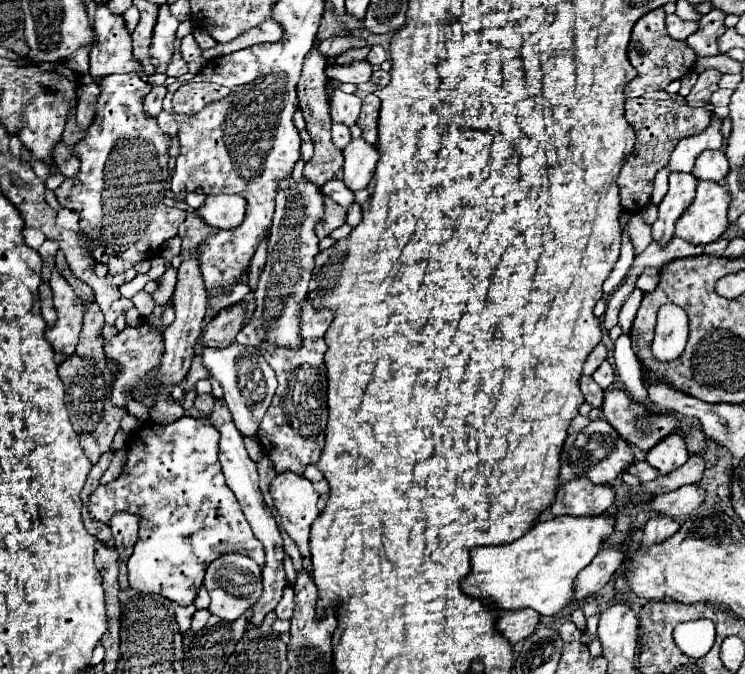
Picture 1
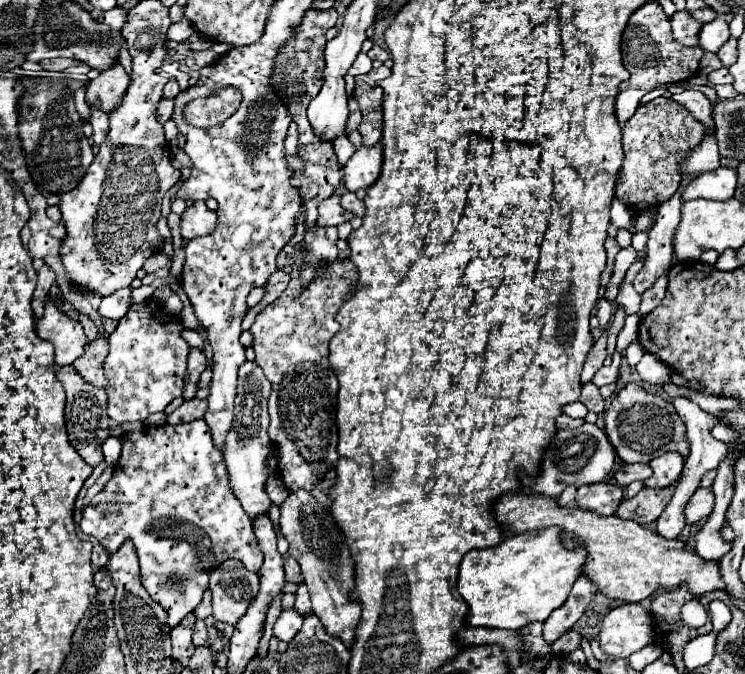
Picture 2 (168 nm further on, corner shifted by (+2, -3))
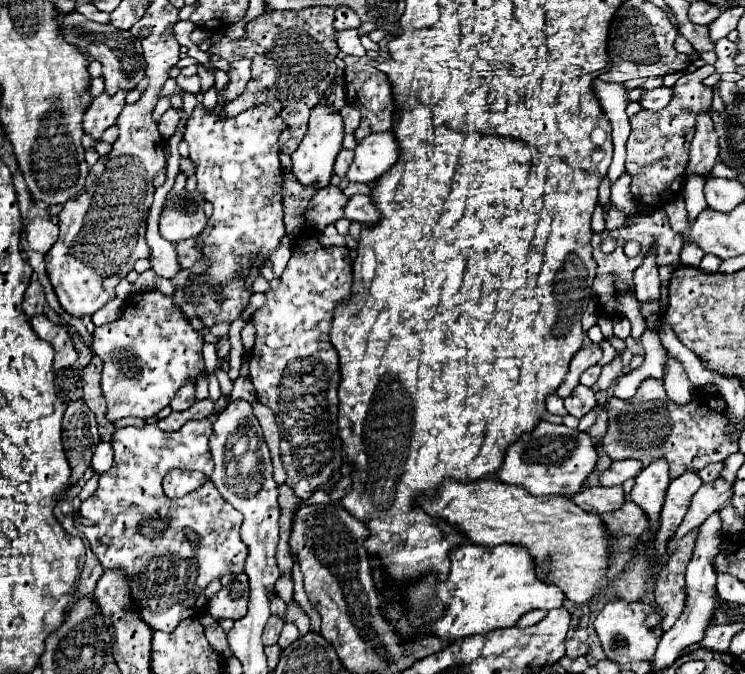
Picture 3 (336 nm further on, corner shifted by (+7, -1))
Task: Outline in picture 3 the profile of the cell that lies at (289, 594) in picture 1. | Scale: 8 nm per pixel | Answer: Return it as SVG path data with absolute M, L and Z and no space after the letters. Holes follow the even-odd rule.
M285 623L281 635L279 635L279 647L285 649L287 645L291 645L295 639L299 637L299 629L293 623Z

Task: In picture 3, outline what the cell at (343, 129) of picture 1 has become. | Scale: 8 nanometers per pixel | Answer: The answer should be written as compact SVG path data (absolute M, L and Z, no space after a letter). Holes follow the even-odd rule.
M341 149L339 155L337 155L337 159L335 159L335 173L337 173L339 177L345 177L345 171L349 169L349 163L351 163L351 161L353 161L353 151Z

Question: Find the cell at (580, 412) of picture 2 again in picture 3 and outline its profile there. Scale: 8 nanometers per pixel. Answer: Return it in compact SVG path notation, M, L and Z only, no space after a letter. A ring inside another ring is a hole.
M549 395L547 401L545 401L545 405L547 405L547 411L553 413L553 415L561 415L561 417L567 415L567 411L563 407L563 399L559 395Z

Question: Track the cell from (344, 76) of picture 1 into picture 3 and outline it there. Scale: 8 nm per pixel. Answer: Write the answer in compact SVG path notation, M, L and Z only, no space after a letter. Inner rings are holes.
M347 29L347 31L337 33L337 45L339 45L341 53L345 53L345 55L353 55L353 57L365 57L367 55L367 51L363 49L363 45L359 41L357 29Z

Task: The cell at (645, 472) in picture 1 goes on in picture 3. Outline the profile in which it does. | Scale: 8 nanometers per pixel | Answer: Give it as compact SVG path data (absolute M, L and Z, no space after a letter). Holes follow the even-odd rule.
M633 459L613 461L611 467L603 471L599 483L601 485L623 485L627 479L635 479L641 473L641 469L643 469L643 465Z

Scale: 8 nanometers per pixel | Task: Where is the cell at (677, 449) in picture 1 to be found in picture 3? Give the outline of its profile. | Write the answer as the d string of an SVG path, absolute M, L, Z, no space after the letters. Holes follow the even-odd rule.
M655 459L635 479L631 501L635 501L651 519L651 533L655 533L659 527L659 511L663 505L663 495L667 491L669 479L669 463L665 459Z

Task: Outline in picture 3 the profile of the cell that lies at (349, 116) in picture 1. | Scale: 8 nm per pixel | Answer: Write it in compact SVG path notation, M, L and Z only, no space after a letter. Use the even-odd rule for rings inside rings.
M345 105L341 109L341 115L343 115L343 121L345 121L345 133L353 133L359 127L359 111L351 105Z

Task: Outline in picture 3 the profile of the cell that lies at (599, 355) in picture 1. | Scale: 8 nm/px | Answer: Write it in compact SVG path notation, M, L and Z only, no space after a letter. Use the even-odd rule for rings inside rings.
M589 345L589 347L579 349L579 351L575 353L573 361L571 361L571 369L569 369L569 375L567 375L565 383L557 389L557 395L565 399L565 397L579 385L579 377L581 377L581 373L583 373L585 369L597 365L599 359L601 359L601 355L603 355L603 351L601 351L599 345Z

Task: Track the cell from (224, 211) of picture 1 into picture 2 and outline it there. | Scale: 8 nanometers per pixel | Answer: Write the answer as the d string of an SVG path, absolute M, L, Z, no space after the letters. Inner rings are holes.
M196 201L190 207L186 207L186 211L182 213L180 233L186 241L190 241L194 237L204 237L214 231L216 221L218 221L216 213L208 211L204 201Z

